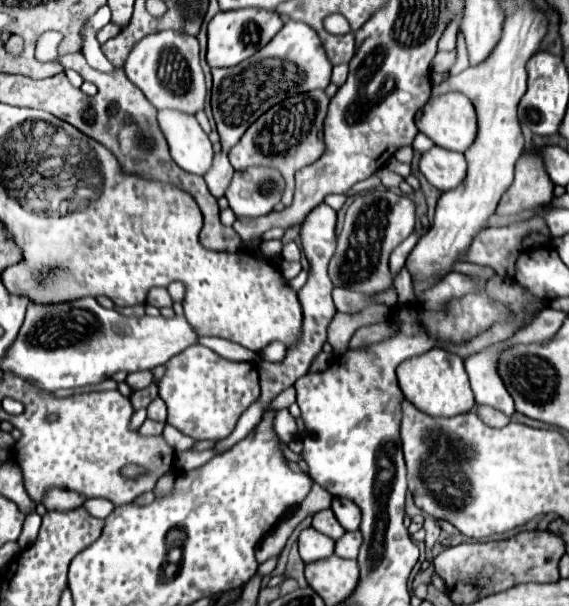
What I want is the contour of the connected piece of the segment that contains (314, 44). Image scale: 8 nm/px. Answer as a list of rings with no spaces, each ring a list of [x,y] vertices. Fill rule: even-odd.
[[[287,20],[287,24],[281,28],[281,32],[253,58],[247,58],[247,62],[241,62],[239,66],[231,68],[213,68],[213,116],[217,122],[217,132],[221,136],[223,152],[221,156],[215,156],[211,172],[207,172],[205,182],[209,186],[209,192],[215,198],[221,198],[227,192],[227,186],[231,184],[231,178],[235,174],[233,166],[227,162],[227,152],[239,142],[239,138],[245,134],[245,130],[269,108],[279,104],[281,100],[309,92],[315,88],[327,88],[331,80],[331,62],[327,60],[327,54],[321,46],[321,40],[317,32],[307,26],[305,22]]]

